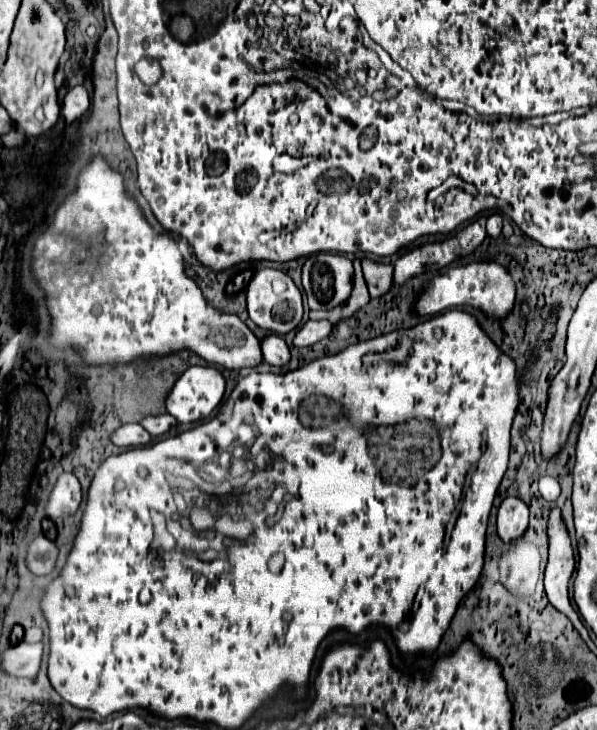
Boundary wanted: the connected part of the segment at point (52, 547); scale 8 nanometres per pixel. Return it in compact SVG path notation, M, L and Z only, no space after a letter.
M37 537L27 551L27 565L35 575L49 575L55 569L59 549L53 541Z

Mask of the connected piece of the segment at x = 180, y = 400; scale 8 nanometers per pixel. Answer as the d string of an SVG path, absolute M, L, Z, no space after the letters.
M213 365L189 367L167 397L167 413L179 423L207 419L225 395L225 377Z

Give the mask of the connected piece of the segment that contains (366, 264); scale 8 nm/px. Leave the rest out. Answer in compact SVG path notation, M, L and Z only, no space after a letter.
M363 259L361 265L363 265L363 275L367 281L371 299L379 299L385 293L389 293L391 285L393 285L393 265L375 263L371 259Z

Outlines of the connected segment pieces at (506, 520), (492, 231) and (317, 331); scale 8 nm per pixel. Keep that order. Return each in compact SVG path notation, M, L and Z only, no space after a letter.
M519 497L503 499L499 513L497 513L497 533L503 543L511 543L525 535L529 527L529 507Z
M499 213L491 215L487 219L487 235L489 237L499 237L501 235L501 223L503 223L503 217Z
M307 321L295 335L295 347L311 347L317 341L329 337L333 333L333 325L329 321Z

